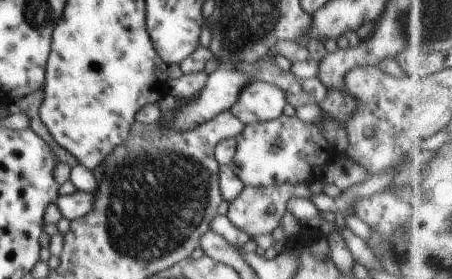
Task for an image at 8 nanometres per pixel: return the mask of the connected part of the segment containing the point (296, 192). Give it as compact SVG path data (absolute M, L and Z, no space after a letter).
M306 182L303 183L282 183L274 186L244 186L241 195L230 203L227 219L251 237L270 234L280 225L280 219L286 212L286 206L291 199L310 199L317 187Z

